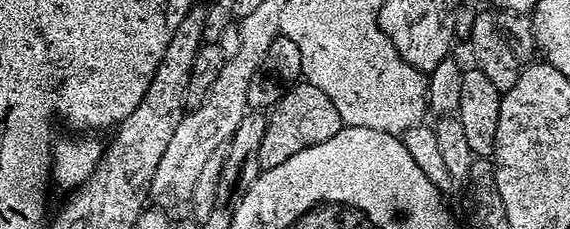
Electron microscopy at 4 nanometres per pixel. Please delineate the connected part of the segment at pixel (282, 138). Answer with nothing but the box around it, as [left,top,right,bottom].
[260,80,343,170]

